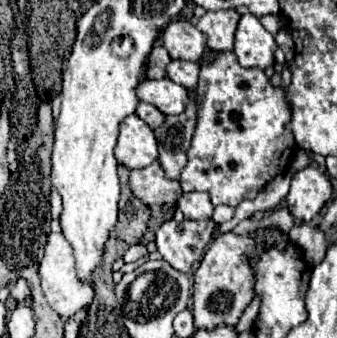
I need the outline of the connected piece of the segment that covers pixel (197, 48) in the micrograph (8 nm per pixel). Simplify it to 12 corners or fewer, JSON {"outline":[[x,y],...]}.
{"outline":[[188,20],[170,22],[162,44],[172,58],[200,62],[204,34]]}

